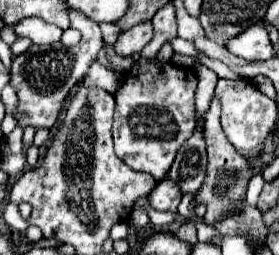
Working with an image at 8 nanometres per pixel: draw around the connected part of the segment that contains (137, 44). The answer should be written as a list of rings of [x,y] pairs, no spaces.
[[[146,20],[146,22],[140,22],[136,24],[134,28],[126,30],[122,36],[118,36],[114,48],[118,54],[122,56],[132,56],[136,52],[140,52],[152,38],[154,34],[154,28],[152,28],[152,20]]]

